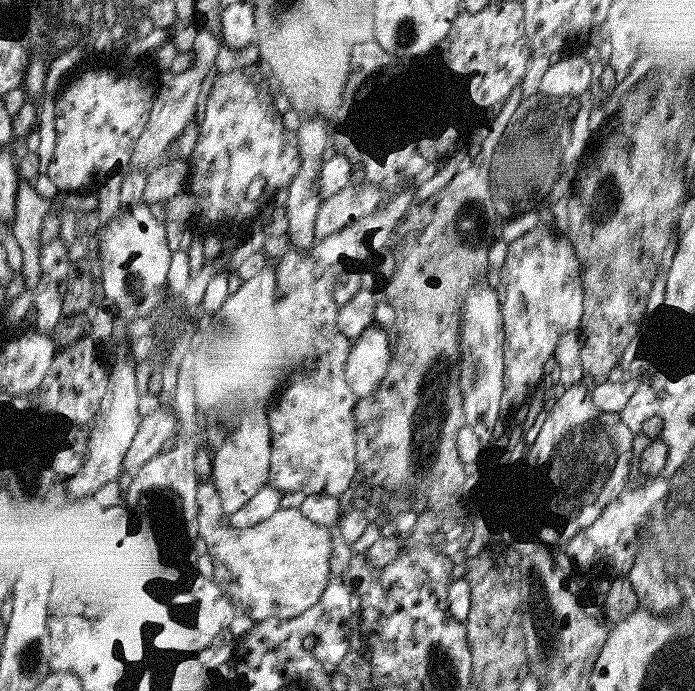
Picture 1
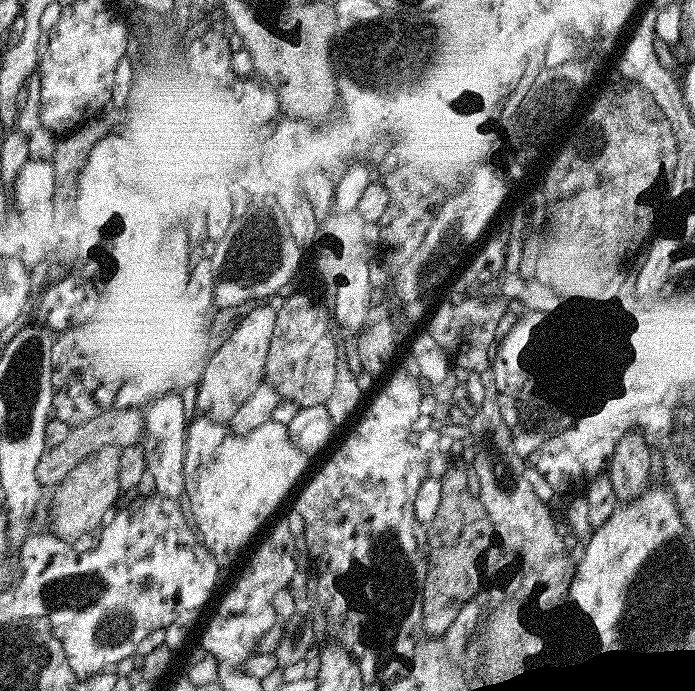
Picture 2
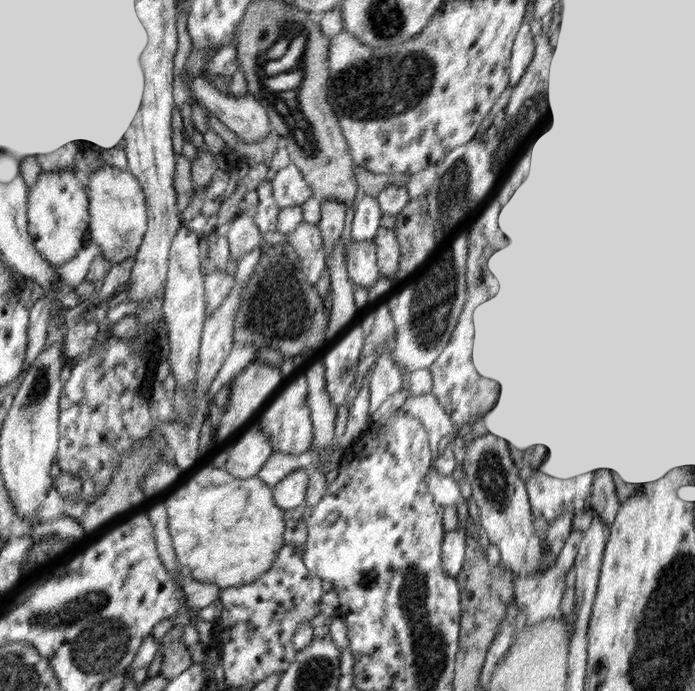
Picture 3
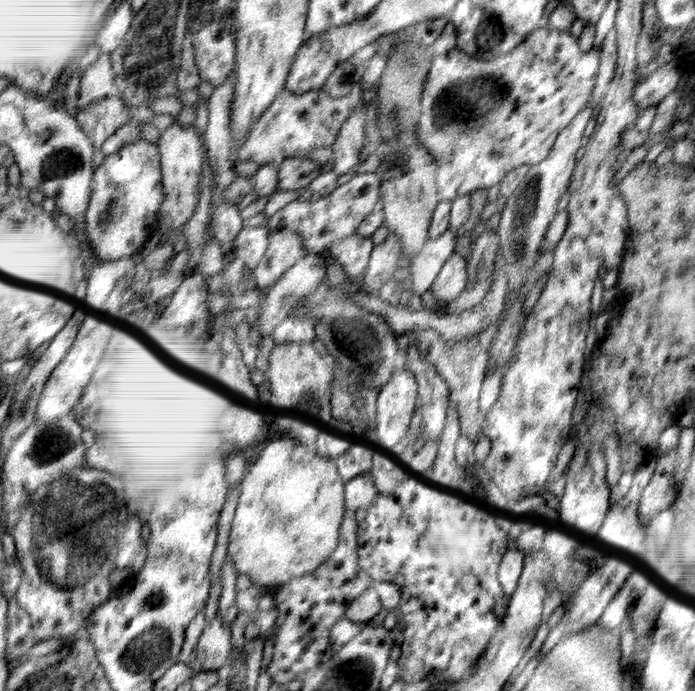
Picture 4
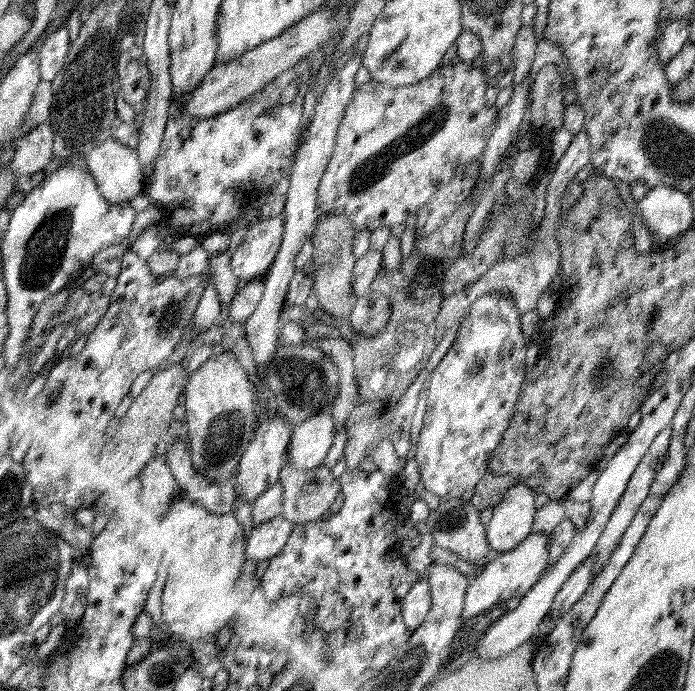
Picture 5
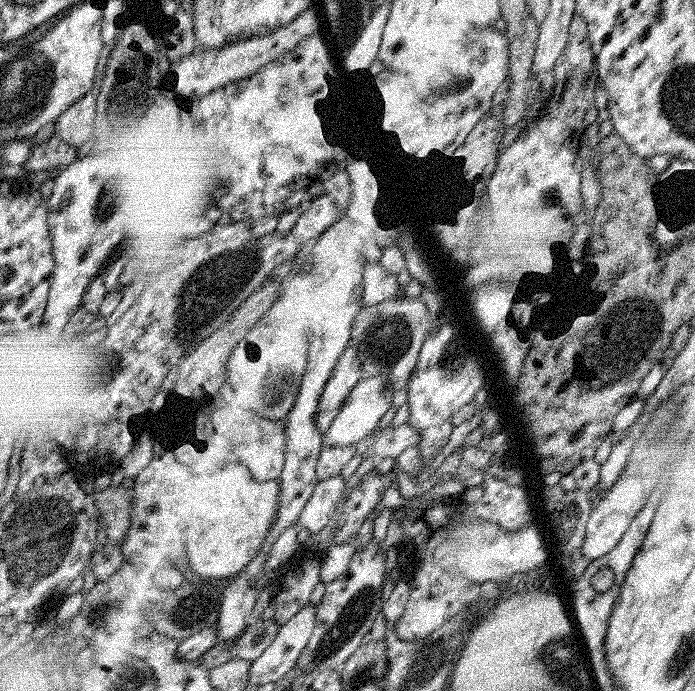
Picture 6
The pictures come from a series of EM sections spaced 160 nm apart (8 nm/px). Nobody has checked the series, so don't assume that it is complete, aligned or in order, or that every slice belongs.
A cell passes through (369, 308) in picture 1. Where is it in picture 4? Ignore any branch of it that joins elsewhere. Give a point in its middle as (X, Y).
(425, 268)

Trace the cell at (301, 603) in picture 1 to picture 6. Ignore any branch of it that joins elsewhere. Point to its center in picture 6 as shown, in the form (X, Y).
(234, 514)

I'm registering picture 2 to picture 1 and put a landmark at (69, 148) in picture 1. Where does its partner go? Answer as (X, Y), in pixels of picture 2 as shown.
(55, 80)

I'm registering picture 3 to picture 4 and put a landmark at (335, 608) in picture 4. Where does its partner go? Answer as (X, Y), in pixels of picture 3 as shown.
(286, 598)

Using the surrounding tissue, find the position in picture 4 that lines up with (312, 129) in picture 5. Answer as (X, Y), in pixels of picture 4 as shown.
(397, 101)

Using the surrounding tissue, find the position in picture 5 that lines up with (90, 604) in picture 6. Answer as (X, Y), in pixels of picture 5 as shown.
(66, 645)

